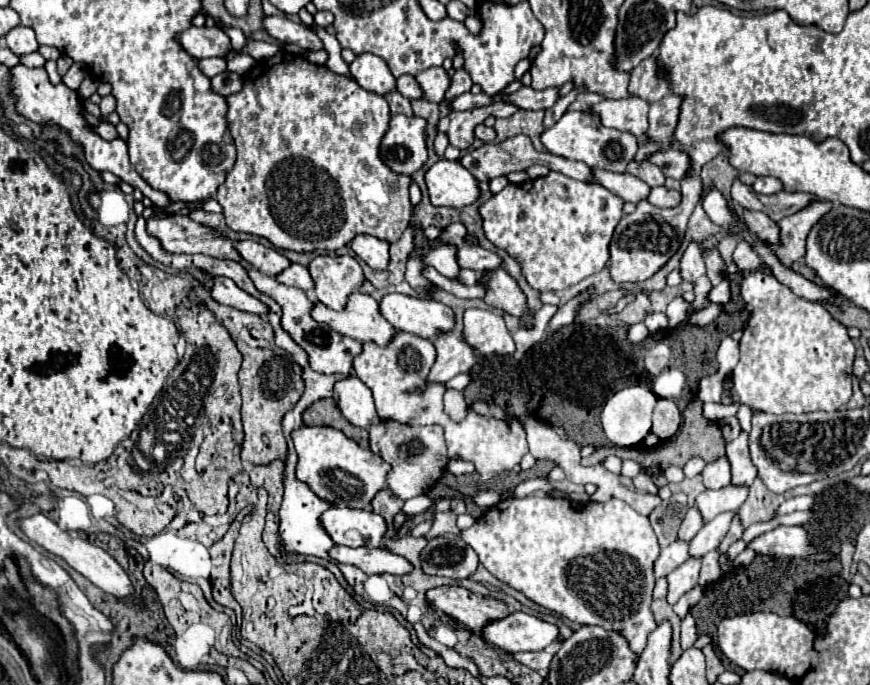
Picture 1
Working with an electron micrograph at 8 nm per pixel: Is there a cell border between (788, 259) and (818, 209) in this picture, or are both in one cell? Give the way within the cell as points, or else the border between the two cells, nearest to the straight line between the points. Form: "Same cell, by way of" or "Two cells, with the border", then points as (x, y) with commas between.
Same cell, by way of (787, 255)

